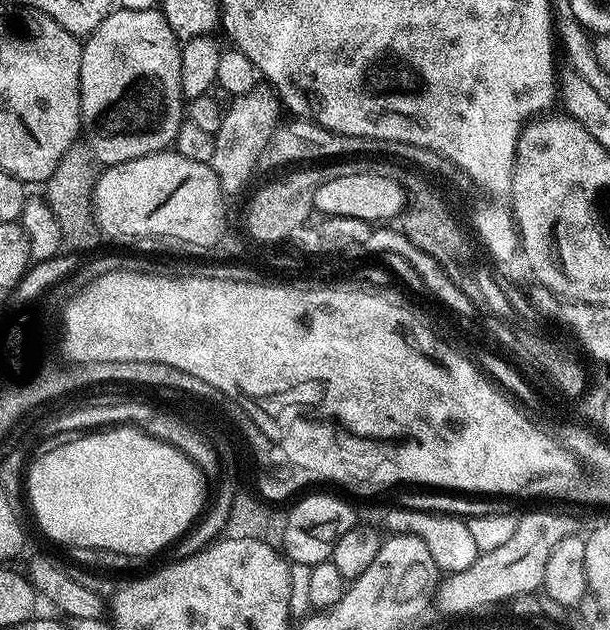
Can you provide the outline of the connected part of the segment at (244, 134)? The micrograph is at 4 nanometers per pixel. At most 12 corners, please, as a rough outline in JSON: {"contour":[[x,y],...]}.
{"contour":[[258,84],[225,107],[209,163],[223,195],[249,184],[280,103]]}

